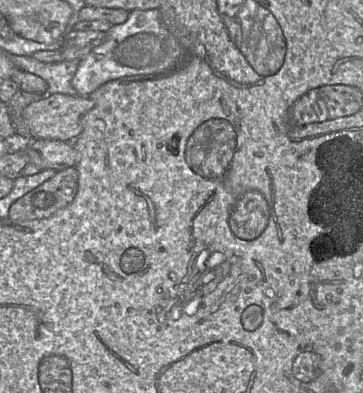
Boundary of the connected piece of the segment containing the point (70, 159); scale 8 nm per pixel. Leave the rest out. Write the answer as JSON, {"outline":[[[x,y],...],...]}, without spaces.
{"outline":[[[32,140],[23,151],[42,170],[54,169],[59,172],[77,164],[77,154],[71,142]]]}

